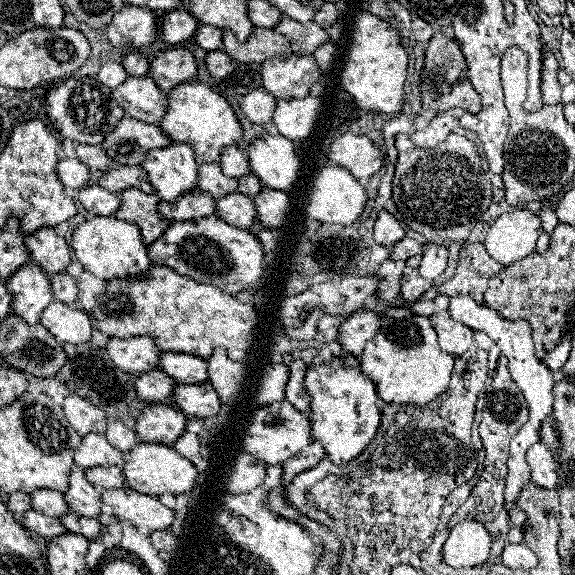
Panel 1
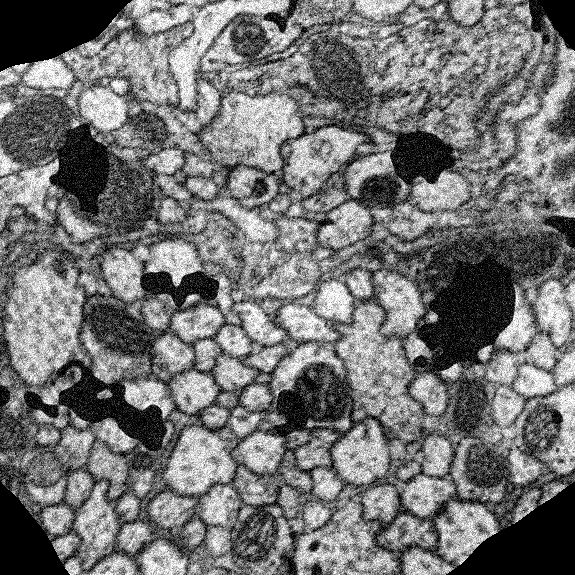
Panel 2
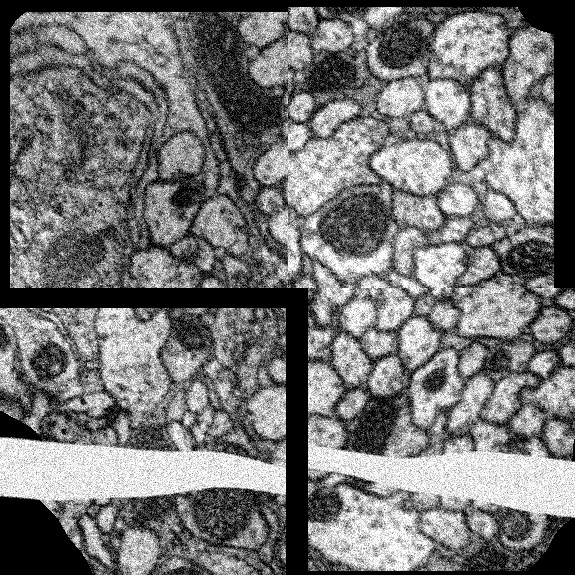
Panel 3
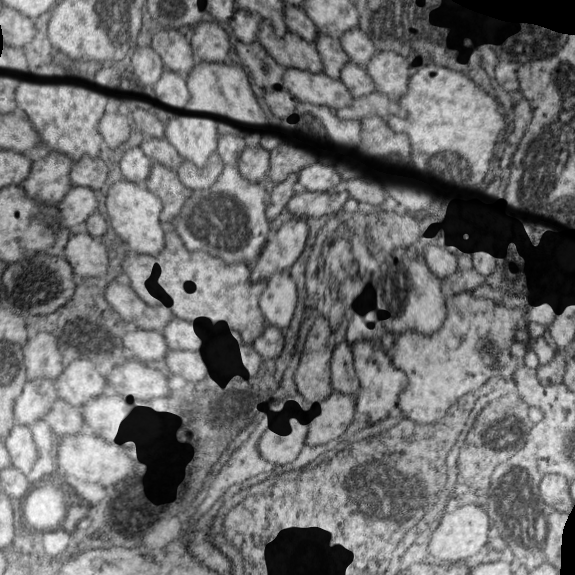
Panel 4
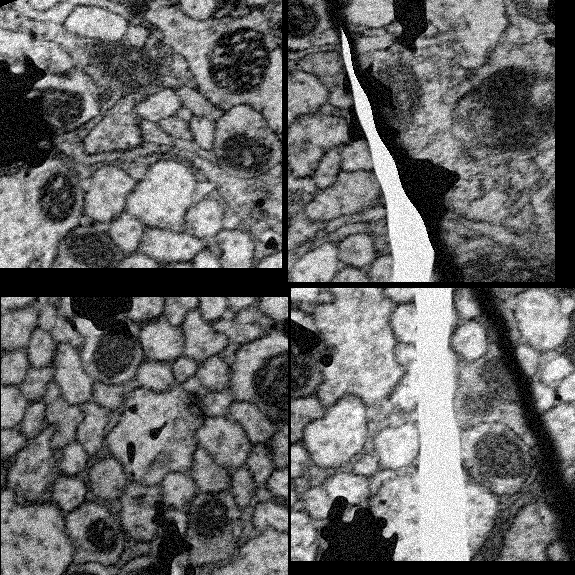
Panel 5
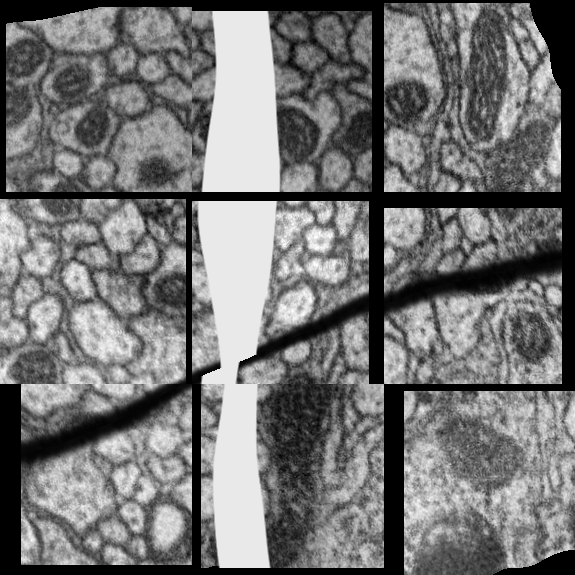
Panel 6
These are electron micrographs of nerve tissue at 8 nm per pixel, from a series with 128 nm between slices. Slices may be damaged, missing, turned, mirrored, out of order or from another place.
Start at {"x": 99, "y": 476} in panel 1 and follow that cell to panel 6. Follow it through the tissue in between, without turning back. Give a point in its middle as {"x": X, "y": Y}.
{"x": 170, "y": 469}

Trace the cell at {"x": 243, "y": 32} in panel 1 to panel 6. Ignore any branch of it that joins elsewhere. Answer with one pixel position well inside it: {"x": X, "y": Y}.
{"x": 152, "y": 29}

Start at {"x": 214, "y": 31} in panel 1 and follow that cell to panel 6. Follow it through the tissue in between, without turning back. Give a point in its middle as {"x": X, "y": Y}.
{"x": 154, "y": 68}

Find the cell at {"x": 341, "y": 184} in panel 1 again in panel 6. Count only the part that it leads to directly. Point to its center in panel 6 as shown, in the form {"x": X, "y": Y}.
{"x": 393, "y": 215}

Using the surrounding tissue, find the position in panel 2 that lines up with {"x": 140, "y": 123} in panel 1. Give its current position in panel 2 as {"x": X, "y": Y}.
{"x": 239, "y": 500}

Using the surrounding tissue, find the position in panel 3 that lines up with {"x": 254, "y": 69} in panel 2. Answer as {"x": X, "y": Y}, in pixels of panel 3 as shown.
{"x": 77, "y": 349}

